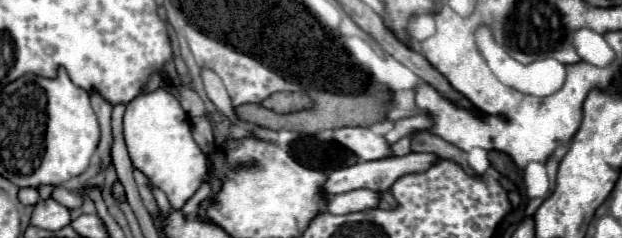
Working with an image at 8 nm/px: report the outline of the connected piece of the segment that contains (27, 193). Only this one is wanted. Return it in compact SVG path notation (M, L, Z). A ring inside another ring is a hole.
M33 187L22 188L19 189L18 197L23 205L35 205L39 201L39 191L33 189Z

